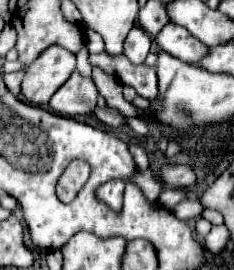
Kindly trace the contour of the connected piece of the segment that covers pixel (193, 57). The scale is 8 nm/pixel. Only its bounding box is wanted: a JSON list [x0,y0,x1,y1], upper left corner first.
[153,23,207,63]

